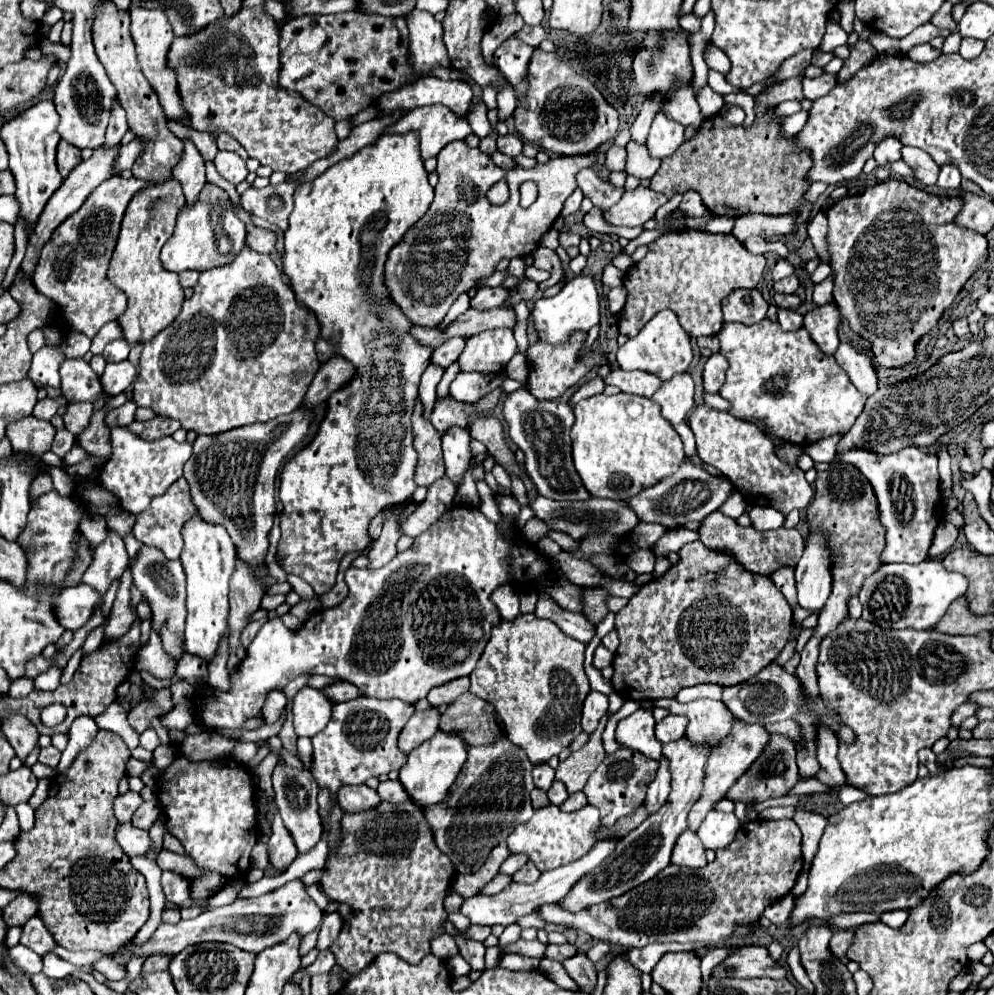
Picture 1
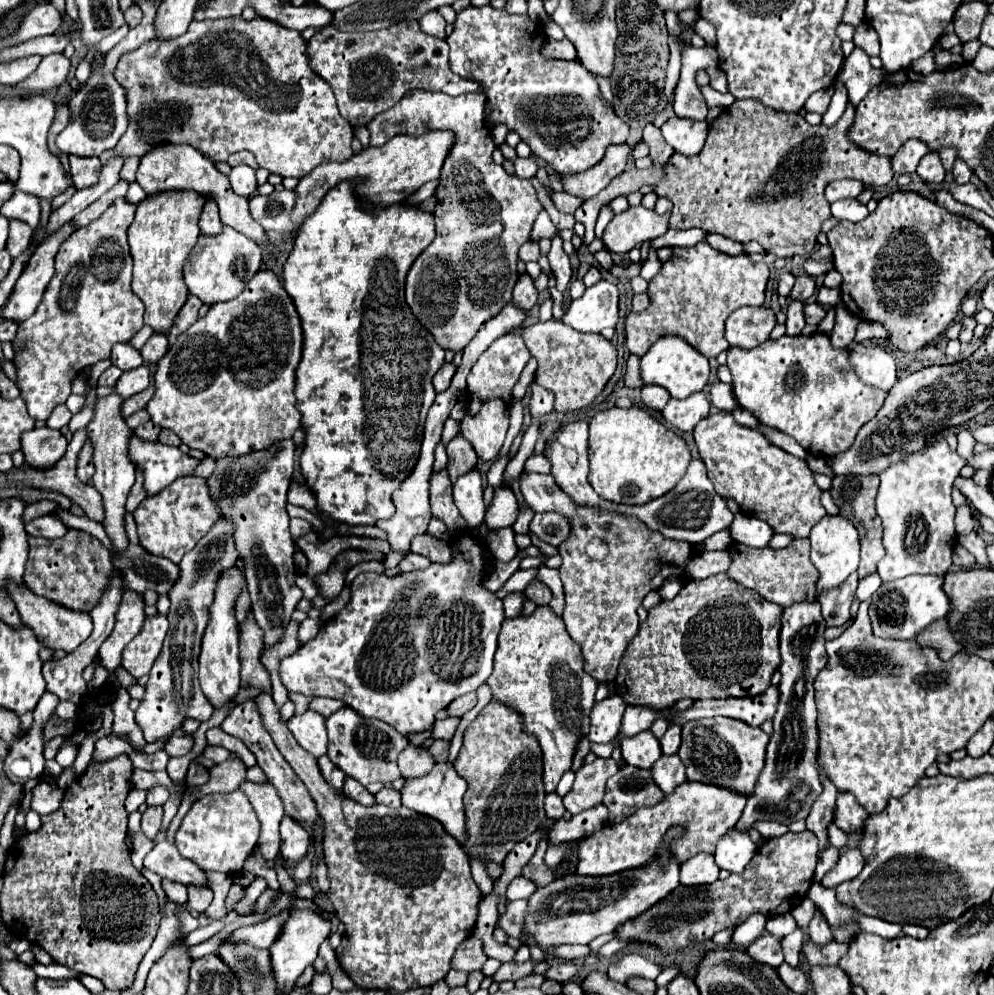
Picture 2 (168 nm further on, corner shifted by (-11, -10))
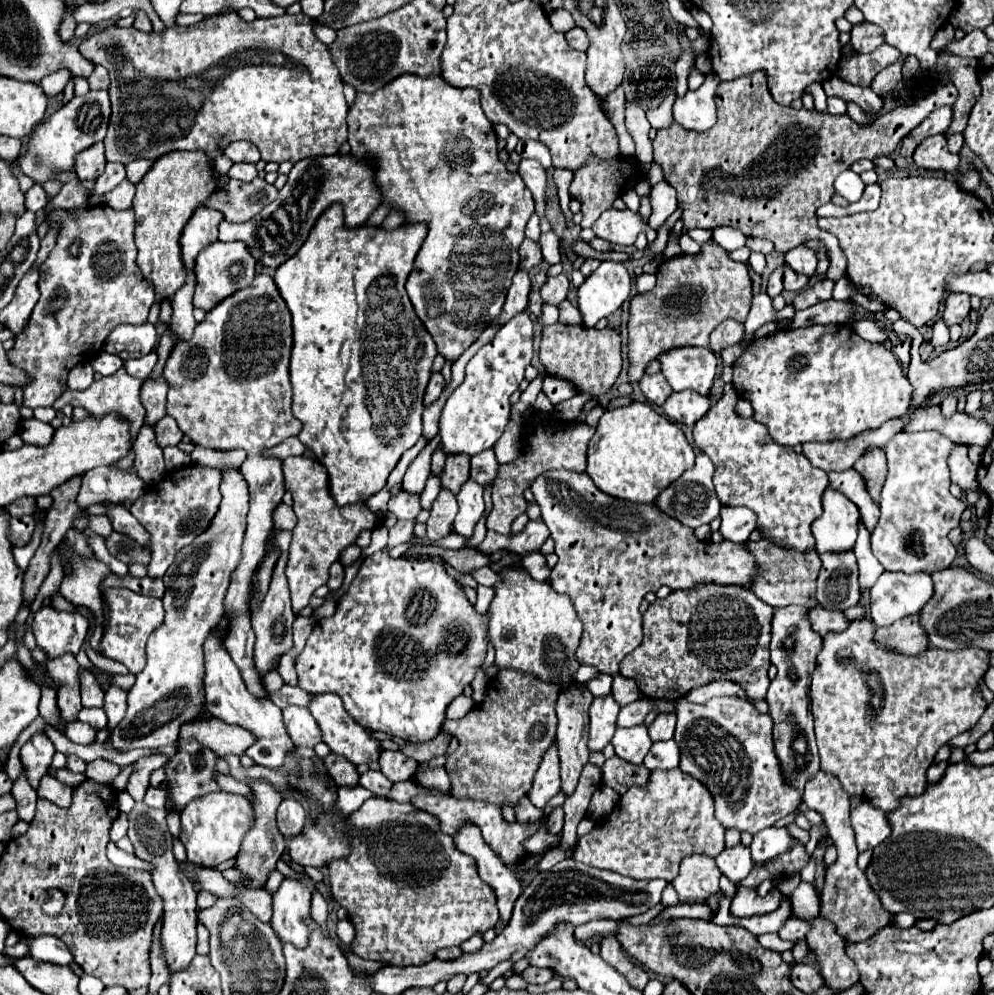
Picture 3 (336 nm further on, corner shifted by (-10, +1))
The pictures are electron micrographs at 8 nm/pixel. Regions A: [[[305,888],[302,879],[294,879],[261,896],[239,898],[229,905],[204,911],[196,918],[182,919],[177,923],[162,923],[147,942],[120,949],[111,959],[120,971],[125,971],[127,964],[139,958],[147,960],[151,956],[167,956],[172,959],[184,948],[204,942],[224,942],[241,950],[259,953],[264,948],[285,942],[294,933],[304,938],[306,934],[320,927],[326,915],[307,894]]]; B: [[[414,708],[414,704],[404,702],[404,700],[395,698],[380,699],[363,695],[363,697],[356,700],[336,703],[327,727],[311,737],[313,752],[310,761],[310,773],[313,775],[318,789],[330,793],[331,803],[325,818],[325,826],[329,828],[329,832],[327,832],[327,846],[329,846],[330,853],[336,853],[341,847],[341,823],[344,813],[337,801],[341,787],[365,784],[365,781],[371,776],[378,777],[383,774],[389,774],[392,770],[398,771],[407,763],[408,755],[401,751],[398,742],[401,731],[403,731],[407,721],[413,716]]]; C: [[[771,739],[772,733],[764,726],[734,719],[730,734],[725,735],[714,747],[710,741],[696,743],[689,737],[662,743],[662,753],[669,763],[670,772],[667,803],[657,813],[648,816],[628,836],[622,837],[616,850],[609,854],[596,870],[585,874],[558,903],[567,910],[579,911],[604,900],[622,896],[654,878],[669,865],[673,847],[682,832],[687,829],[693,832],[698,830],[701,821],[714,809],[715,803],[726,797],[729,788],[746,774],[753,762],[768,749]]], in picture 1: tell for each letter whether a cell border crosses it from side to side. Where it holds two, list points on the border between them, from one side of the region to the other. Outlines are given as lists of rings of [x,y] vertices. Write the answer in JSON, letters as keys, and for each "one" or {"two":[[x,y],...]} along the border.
{"A":"one","B":"one","C":{"two":[[714,747],[711,750],[705,767],[702,792],[692,804],[687,815],[688,828]]}}

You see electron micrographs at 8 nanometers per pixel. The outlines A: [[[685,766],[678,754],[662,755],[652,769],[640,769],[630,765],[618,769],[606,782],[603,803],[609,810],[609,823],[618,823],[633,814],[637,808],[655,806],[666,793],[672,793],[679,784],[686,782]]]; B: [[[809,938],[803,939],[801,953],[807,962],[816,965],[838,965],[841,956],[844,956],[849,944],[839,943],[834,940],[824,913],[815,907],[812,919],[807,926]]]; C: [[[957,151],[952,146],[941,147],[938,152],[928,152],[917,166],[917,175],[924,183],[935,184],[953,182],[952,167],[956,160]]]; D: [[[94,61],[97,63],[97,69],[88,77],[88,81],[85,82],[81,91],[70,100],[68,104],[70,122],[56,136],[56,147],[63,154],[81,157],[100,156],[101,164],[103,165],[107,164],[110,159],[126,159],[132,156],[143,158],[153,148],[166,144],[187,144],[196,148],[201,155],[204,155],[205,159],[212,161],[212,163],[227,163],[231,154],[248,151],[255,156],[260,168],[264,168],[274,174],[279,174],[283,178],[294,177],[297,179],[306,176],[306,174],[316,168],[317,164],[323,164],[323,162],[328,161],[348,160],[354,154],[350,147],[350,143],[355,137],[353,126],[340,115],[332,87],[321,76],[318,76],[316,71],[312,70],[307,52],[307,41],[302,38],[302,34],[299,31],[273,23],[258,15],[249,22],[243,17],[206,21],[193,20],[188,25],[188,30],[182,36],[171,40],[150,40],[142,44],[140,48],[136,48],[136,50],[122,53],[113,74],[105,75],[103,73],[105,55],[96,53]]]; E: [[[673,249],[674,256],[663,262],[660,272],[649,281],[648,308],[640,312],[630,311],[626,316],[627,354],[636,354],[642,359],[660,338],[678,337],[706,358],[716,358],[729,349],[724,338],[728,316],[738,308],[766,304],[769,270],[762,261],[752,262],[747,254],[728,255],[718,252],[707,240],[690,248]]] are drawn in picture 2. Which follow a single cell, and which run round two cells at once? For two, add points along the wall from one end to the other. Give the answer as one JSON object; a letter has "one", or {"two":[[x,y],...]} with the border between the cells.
{"A":{"two":[[651,769],[653,782],[664,794]]},"B":{"two":[[809,936],[817,944],[824,944],[831,939],[833,940]]},"C":{"two":[[937,152],[941,164],[946,171],[945,180]]},"D":{"two":[[113,74],[124,91],[127,126],[116,143],[100,156]]},"E":"one"}

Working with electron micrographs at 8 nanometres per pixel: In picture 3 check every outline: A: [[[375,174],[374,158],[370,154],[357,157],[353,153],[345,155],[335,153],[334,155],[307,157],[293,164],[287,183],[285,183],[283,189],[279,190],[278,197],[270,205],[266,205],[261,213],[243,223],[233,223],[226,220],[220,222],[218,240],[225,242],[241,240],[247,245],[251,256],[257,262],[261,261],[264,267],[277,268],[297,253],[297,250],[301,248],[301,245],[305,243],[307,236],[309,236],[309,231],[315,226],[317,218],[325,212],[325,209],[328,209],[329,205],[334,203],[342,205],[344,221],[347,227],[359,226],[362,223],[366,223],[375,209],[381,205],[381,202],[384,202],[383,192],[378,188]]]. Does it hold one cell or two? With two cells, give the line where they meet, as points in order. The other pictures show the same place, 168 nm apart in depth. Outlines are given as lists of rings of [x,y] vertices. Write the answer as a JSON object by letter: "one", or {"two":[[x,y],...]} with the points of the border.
{"A":"one"}

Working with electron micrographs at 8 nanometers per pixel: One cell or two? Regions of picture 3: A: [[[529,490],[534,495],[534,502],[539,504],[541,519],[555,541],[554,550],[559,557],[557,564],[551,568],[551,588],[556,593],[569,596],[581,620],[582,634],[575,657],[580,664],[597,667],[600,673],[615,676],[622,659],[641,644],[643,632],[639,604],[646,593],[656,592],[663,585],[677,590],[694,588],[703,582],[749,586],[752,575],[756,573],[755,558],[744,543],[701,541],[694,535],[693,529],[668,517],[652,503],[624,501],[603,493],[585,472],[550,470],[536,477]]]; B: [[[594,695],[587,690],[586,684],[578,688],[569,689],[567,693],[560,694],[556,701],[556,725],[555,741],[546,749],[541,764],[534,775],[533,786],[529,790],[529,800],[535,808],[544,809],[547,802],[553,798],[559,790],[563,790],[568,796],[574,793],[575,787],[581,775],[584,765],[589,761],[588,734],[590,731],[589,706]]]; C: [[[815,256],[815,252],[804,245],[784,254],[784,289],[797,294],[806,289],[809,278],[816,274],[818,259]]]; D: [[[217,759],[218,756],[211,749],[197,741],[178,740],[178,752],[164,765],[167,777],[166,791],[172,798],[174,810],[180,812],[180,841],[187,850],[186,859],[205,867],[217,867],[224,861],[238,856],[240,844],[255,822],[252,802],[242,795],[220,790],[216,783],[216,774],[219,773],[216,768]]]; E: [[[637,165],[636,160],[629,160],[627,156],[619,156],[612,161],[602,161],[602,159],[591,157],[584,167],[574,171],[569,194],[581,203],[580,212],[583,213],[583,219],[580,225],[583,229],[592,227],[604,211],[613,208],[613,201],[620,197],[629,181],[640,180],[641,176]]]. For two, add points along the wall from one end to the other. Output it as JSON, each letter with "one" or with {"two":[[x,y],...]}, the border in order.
{"A":"one","B":{"two":[[555,741],[559,759],[559,784],[561,789]]},"C":{"two":[[784,266],[788,266],[796,272],[809,277]]},"D":{"two":[[219,790],[196,796],[181,812]]},"E":"one"}

